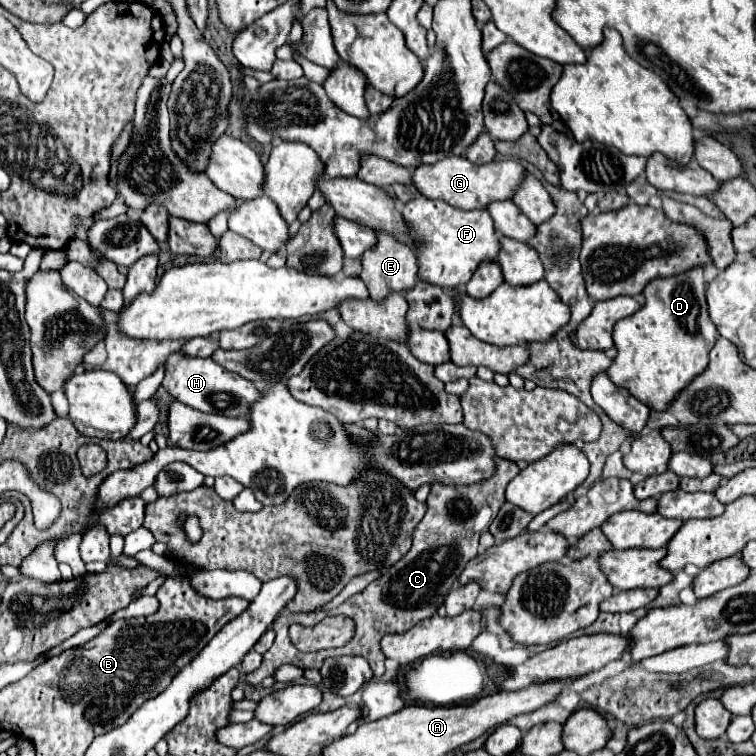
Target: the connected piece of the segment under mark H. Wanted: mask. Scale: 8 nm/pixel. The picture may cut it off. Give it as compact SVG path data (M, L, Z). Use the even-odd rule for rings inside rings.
M175 351L175 355L169 355L165 361L165 379L161 385L171 393L173 399L193 409L227 417L247 417L249 405L259 399L259 389L251 381L227 371L225 367L219 367L219 363L215 363L211 357L191 357L183 355L181 351Z

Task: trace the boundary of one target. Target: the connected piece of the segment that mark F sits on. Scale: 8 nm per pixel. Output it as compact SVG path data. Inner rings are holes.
M415 197L403 205L403 219L409 227L413 247L419 261L417 277L439 287L463 287L477 265L485 259L497 259L499 237L495 235L493 219L483 209L463 211L439 199Z

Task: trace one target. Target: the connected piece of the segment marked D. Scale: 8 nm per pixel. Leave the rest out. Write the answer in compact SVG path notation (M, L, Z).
M691 267L669 279L657 277L643 289L643 297L643 307L613 327L617 355L607 373L615 385L629 389L639 401L661 411L695 375L707 369L717 329L707 313L703 267Z

